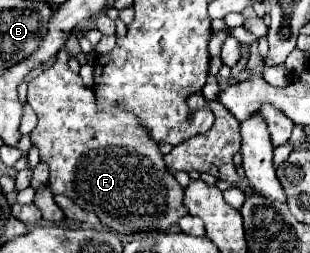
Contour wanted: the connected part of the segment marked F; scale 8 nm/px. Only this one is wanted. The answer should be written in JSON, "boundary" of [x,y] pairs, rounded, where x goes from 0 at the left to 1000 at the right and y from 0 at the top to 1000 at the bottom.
{"boundary":[[[194,198],[181,213],[181,245],[90,324],[90,411],[123,458],[123,490],[97,522],[97,545],[103,569],[116,569],[129,593],[129,632],[161,664],[161,751],[174,767],[206,767],[271,830],[316,846],[323,877],[361,917],[426,925],[542,909],[574,877],[574,862],[606,846],[606,830],[587,806],[594,751],[581,743],[568,704],[535,680],[510,569],[477,545],[432,451],[400,451],[400,435],[316,451],[303,364],[265,324],[258,292],[226,277],[219,229],[219,206]]]}

